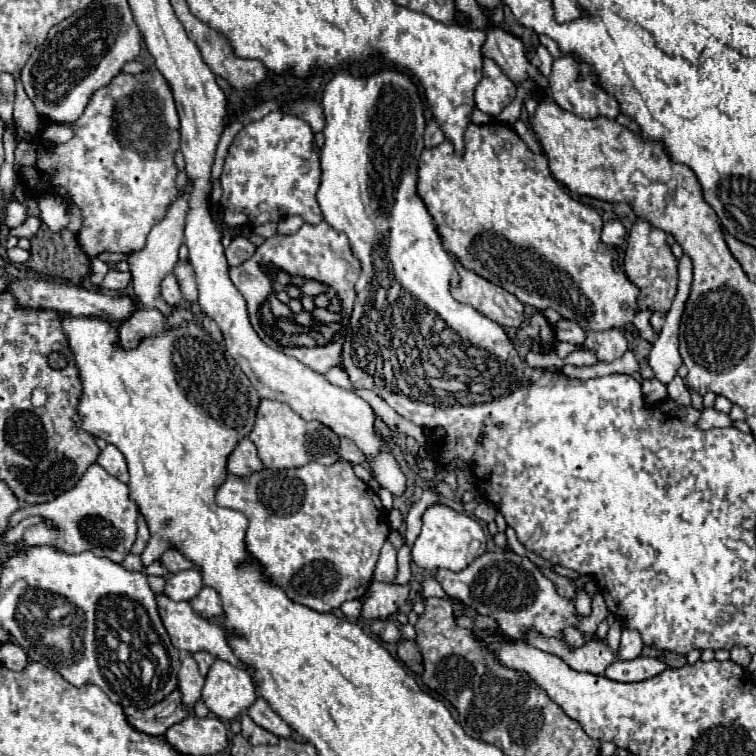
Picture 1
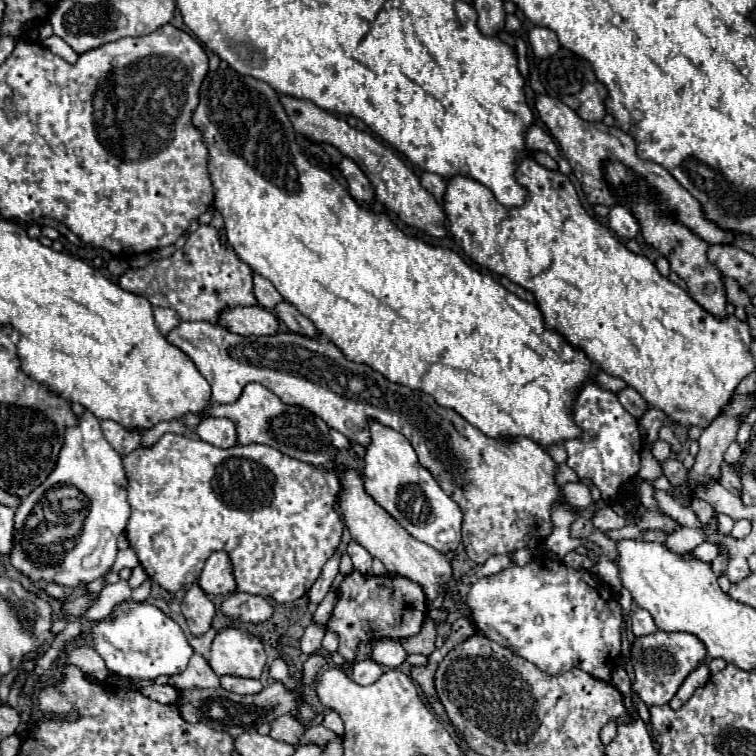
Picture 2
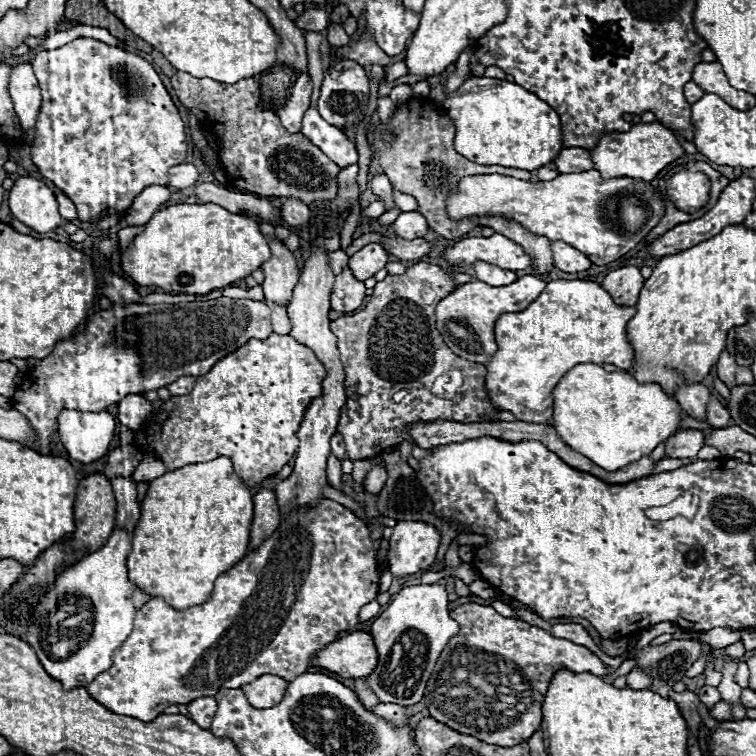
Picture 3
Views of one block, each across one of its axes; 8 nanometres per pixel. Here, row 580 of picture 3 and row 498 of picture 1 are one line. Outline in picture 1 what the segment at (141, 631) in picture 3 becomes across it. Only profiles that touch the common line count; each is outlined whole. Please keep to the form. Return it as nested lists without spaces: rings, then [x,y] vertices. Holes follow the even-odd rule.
[[[340,460],[332,466],[310,462],[294,470],[262,468],[248,476],[226,474],[226,480],[216,490],[216,504],[242,512],[250,524],[246,532],[246,552],[262,566],[266,578],[282,588],[286,596],[316,612],[332,612],[346,600],[362,598],[368,590],[378,562],[382,544],[388,538],[388,512],[382,510],[380,498],[356,478],[352,464]]]

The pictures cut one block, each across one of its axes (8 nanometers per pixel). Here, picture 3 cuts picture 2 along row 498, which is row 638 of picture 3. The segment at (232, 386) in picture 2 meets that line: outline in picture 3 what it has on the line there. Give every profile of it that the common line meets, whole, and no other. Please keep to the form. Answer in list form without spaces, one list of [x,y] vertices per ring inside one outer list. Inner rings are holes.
[[[464,604],[454,608],[450,616],[460,624],[460,632],[442,650],[422,700],[434,720],[458,730],[460,734],[470,734],[498,746],[516,746],[540,728],[544,696],[558,670],[570,670],[574,674],[590,672],[594,676],[608,674],[608,666],[590,648],[564,638],[554,638],[546,630],[530,626],[524,620],[504,618],[492,606]]]

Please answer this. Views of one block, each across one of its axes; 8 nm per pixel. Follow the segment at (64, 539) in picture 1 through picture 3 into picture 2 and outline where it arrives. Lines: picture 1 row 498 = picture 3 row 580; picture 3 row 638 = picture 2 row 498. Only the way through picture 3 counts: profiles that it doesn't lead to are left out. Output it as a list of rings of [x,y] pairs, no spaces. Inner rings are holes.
[[[86,410],[86,412],[84,412],[84,414],[82,414],[82,416],[80,416],[80,418],[78,418],[78,424],[76,424],[76,426],[70,426],[70,428],[66,428],[66,430],[64,430],[64,444],[62,444],[62,450],[60,450],[60,454],[58,454],[58,462],[56,462],[56,468],[54,468],[54,470],[52,470],[52,474],[50,474],[50,476],[48,476],[48,478],[46,478],[46,482],[42,482],[42,486],[38,486],[38,488],[35,488],[30,494],[32,494],[32,496],[30,496],[30,502],[34,502],[34,504],[32,504],[32,506],[30,506],[30,508],[28,508],[28,510],[26,510],[26,508],[20,508],[20,506],[17,507],[16,510],[18,510],[18,518],[16,518],[16,520],[14,520],[14,527],[16,529],[16,532],[14,532],[14,550],[12,550],[12,554],[10,554],[10,564],[12,564],[12,566],[14,566],[14,568],[16,568],[16,570],[20,570],[20,572],[22,572],[22,574],[26,574],[26,576],[28,576],[28,578],[30,578],[30,580],[44,580],[44,582],[56,582],[56,584],[62,584],[62,586],[70,586],[70,588],[74,588],[74,586],[76,586],[76,584],[78,584],[78,582],[92,582],[92,580],[96,580],[96,578],[100,578],[100,576],[102,576],[102,574],[104,574],[104,572],[106,572],[106,570],[108,570],[108,568],[110,568],[110,566],[112,566],[112,564],[114,564],[114,558],[116,558],[116,552],[118,552],[118,546],[116,546],[116,538],[118,538],[118,536],[120,536],[120,534],[122,534],[122,532],[124,532],[124,528],[126,528],[126,522],[128,522],[128,518],[130,518],[130,504],[128,504],[128,500],[126,500],[126,474],[124,474],[124,470],[122,470],[122,460],[120,460],[120,454],[118,454],[118,452],[116,452],[116,450],[114,450],[114,448],[112,448],[112,446],[110,446],[110,444],[108,444],[108,442],[106,442],[106,438],[104,438],[104,434],[102,434],[102,430],[100,430],[100,420],[98,420],[98,418],[96,418],[96,416],[94,416],[94,414],[92,414],[92,412],[88,412],[88,410]],[[54,484],[70,484],[70,486],[74,486],[74,488],[78,488],[78,490],[80,490],[80,492],[82,492],[82,494],[84,494],[84,496],[86,496],[86,498],[88,498],[88,514],[86,514],[86,520],[84,520],[84,526],[82,526],[82,534],[80,534],[80,536],[78,536],[78,540],[76,540],[76,542],[74,542],[74,546],[72,546],[72,548],[70,548],[70,550],[66,550],[66,552],[64,552],[64,556],[62,556],[62,560],[60,560],[60,562],[56,562],[56,564],[46,564],[46,566],[44,566],[44,564],[40,564],[40,562],[38,562],[38,558],[36,558],[36,560],[34,560],[34,558],[32,558],[32,552],[30,552],[30,536],[28,536],[28,534],[30,534],[30,528],[28,528],[28,526],[24,526],[26,524],[26,516],[28,516],[31,511],[34,508],[34,504],[38,503],[38,498],[40,498],[40,496],[44,496],[45,493],[52,488],[52,486],[54,486]]]

